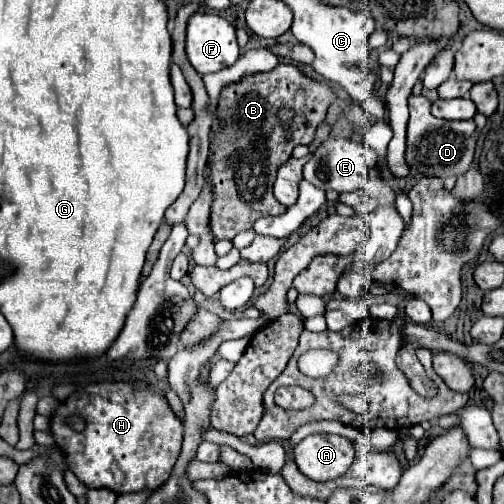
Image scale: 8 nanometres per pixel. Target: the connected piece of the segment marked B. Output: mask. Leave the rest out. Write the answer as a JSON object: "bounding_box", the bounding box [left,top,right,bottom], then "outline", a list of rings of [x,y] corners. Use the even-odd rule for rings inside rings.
{"bounding_box":[208,65,336,239],"outline":[[[278,65],[270,73],[258,73],[238,85],[222,87],[216,107],[220,125],[210,135],[208,155],[212,187],[210,229],[216,239],[234,239],[236,233],[250,229],[258,217],[286,211],[272,195],[276,171],[290,159],[296,145],[308,145],[312,141],[314,129],[324,121],[336,97],[334,87],[304,75],[296,65]],[[278,109],[294,111],[290,141],[286,141],[286,129],[278,125]]]}

